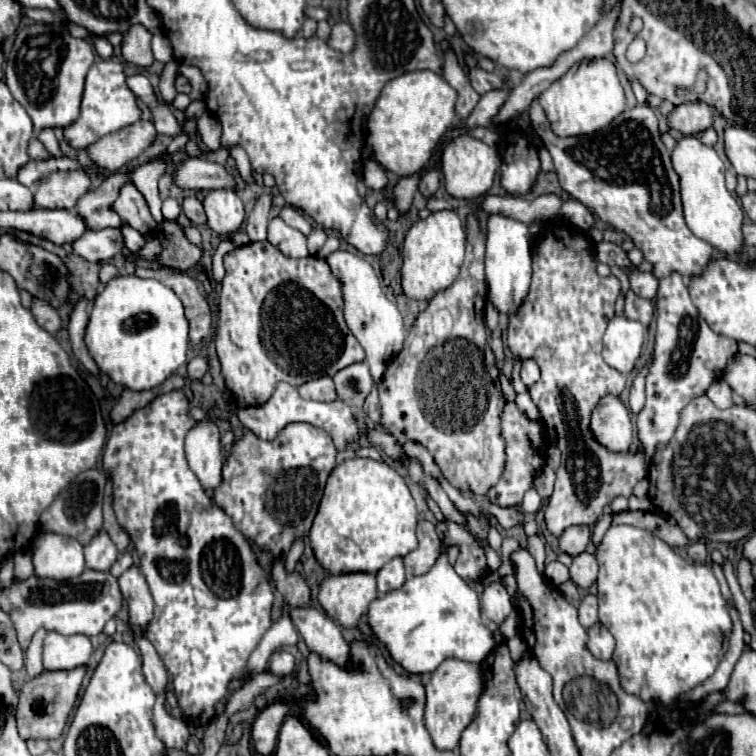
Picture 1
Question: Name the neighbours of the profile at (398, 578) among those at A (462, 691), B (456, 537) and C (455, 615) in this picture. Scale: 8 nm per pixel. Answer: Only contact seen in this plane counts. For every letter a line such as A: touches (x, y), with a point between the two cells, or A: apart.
A: apart
B: apart
C: touches (393, 589)

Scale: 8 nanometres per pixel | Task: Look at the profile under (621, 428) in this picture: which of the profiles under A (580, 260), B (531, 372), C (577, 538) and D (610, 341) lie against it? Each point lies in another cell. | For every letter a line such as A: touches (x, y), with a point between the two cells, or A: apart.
A: touches (594, 433)
B: apart
C: apart
D: apart

